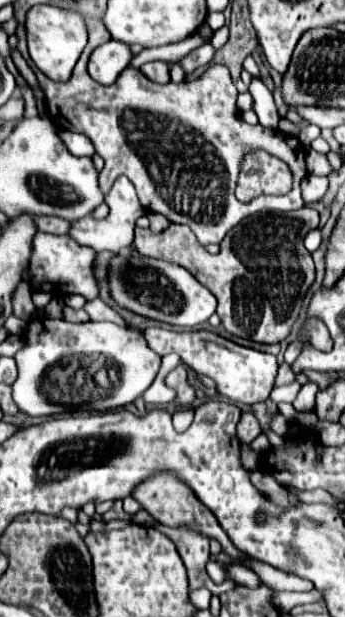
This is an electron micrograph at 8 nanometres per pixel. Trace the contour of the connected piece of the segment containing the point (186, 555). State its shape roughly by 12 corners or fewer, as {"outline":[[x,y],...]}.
{"outline":[[166,529],[188,569],[190,589],[206,587],[214,595],[234,589],[228,577],[214,583],[206,573],[210,545],[196,533]]}

